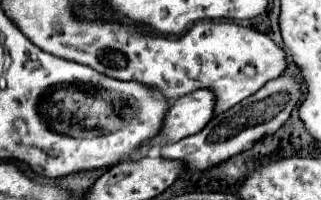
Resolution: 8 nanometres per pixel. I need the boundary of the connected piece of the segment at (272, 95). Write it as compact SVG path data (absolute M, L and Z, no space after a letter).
M280 76L276 80L270 80L256 94L244 98L240 104L226 110L224 114L214 116L206 124L204 130L178 140L176 144L162 146L160 156L170 158L170 160L182 160L188 166L188 172L206 170L210 166L216 166L244 150L250 150L260 138L274 134L290 118L292 110L300 104L302 96L304 96L304 90L302 90L300 78Z

